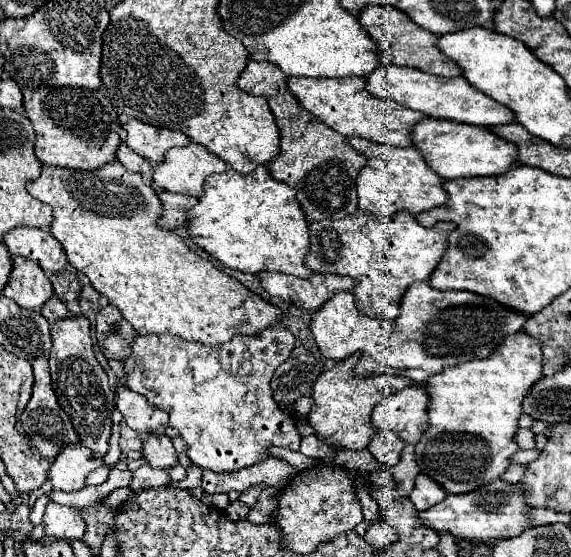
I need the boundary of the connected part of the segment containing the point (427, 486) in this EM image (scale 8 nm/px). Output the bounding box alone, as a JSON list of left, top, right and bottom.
[409,473,447,511]

